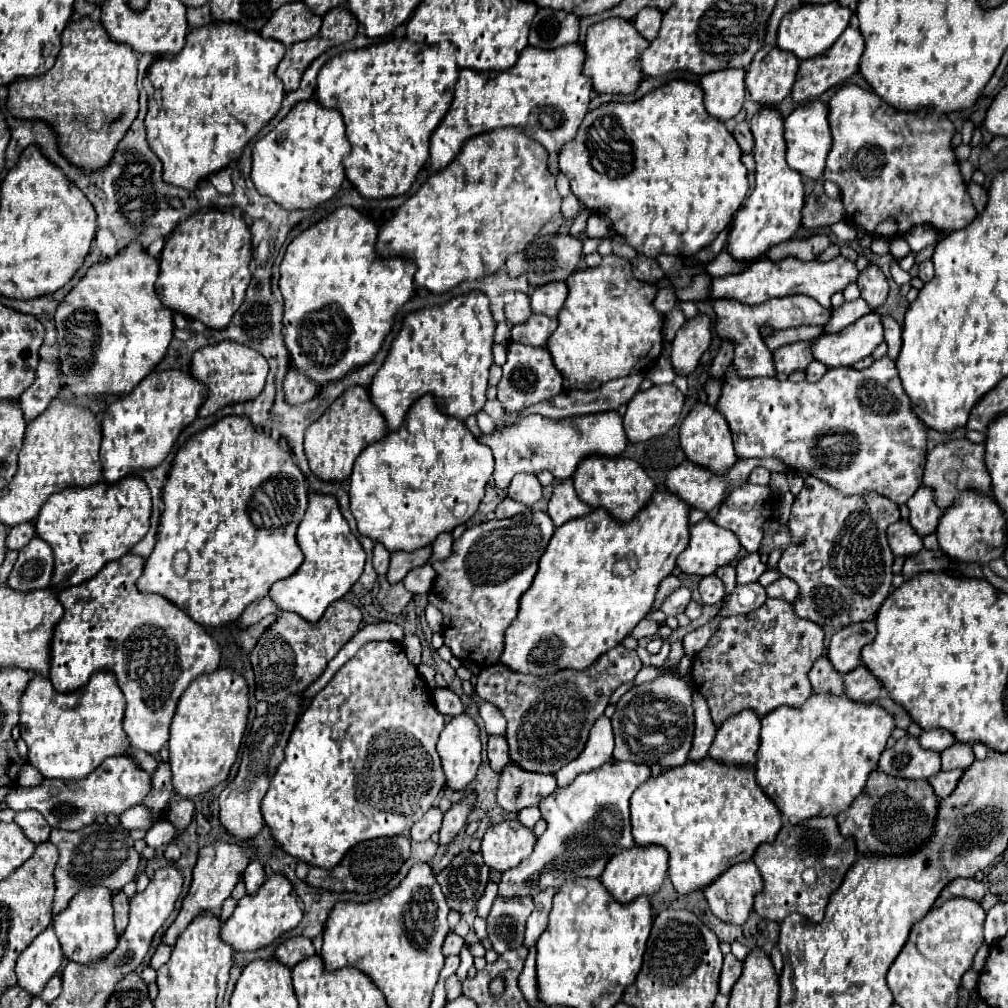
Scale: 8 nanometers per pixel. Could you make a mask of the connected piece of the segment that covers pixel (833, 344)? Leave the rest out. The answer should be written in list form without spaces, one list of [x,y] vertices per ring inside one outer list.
[[[876,311],[860,317],[838,333],[826,333],[812,341],[812,355],[828,367],[850,367],[872,355],[884,341],[884,329]]]

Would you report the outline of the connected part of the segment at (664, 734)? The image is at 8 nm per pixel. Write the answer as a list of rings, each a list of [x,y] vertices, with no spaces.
[[[672,675],[638,685],[620,697],[610,721],[616,739],[614,759],[646,765],[660,763],[664,767],[682,765],[688,761],[688,751],[692,747],[694,735],[692,687],[686,683],[686,679]]]

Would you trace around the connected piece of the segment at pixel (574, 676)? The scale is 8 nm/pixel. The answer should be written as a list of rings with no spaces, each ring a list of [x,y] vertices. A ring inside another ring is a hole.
[[[618,645],[582,671],[562,669],[542,677],[510,673],[506,665],[494,663],[480,671],[474,691],[484,701],[502,709],[508,721],[506,739],[510,745],[510,759],[526,771],[556,773],[560,767],[568,765],[580,755],[590,727],[608,707],[614,689],[626,681],[634,681],[640,667],[642,661],[638,659],[636,651]]]

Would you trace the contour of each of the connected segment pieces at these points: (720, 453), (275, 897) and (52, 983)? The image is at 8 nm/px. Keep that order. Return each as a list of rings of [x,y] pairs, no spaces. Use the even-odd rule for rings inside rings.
[[[696,401],[694,407],[690,409],[690,413],[684,417],[684,421],[680,425],[680,445],[692,463],[708,467],[714,473],[724,473],[736,461],[728,421],[722,417],[722,413],[716,407],[702,403],[702,401]]]
[[[268,873],[266,881],[254,895],[244,895],[238,901],[232,917],[222,925],[222,939],[232,945],[236,951],[256,951],[260,947],[270,945],[282,933],[294,929],[302,919],[302,907],[298,903],[298,895],[286,877],[280,873]]]
[[[56,975],[56,977],[52,977],[48,983],[46,983],[46,987],[42,989],[42,993],[38,995],[38,999],[42,999],[44,1003],[52,1003],[52,999],[60,993],[60,977]]]

